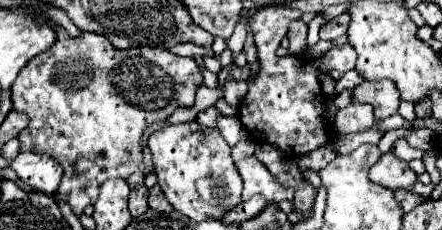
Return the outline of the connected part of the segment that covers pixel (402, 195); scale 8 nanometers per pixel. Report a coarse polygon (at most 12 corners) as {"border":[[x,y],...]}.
{"border":[[394,191],[402,209],[410,213],[422,201],[422,195],[412,191]]}

